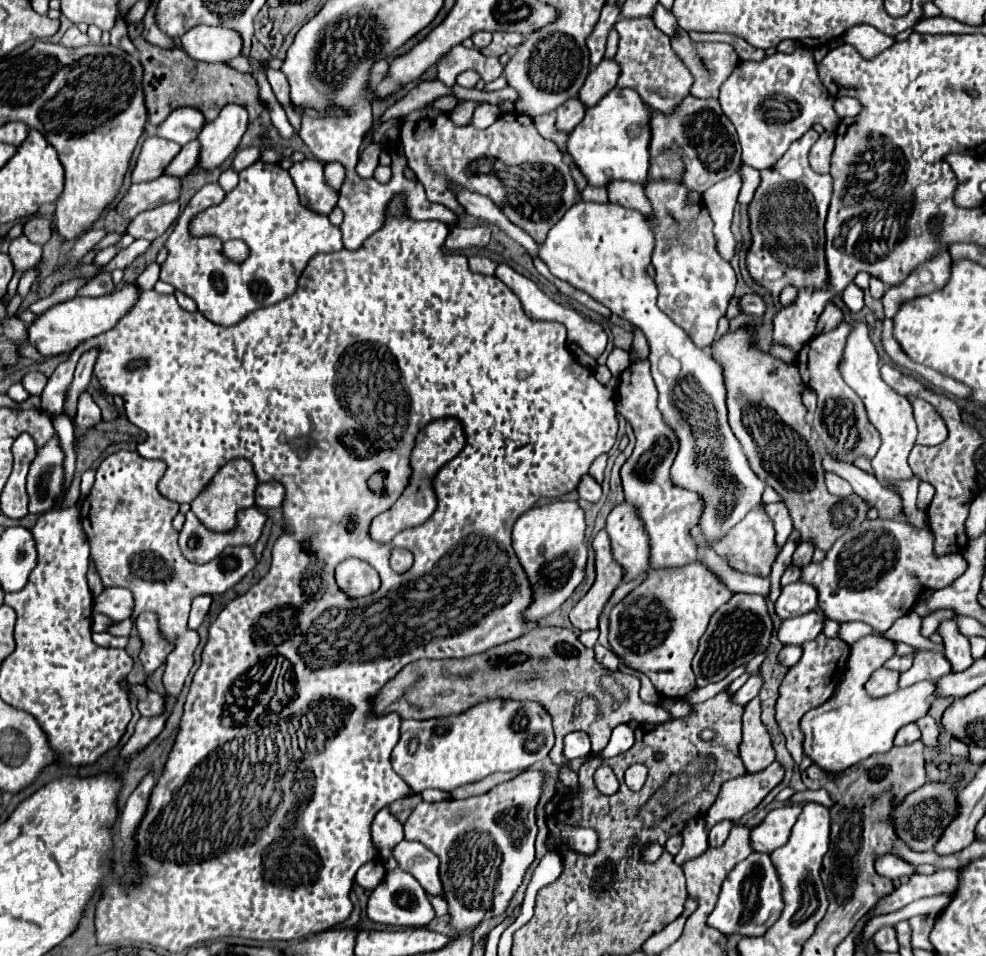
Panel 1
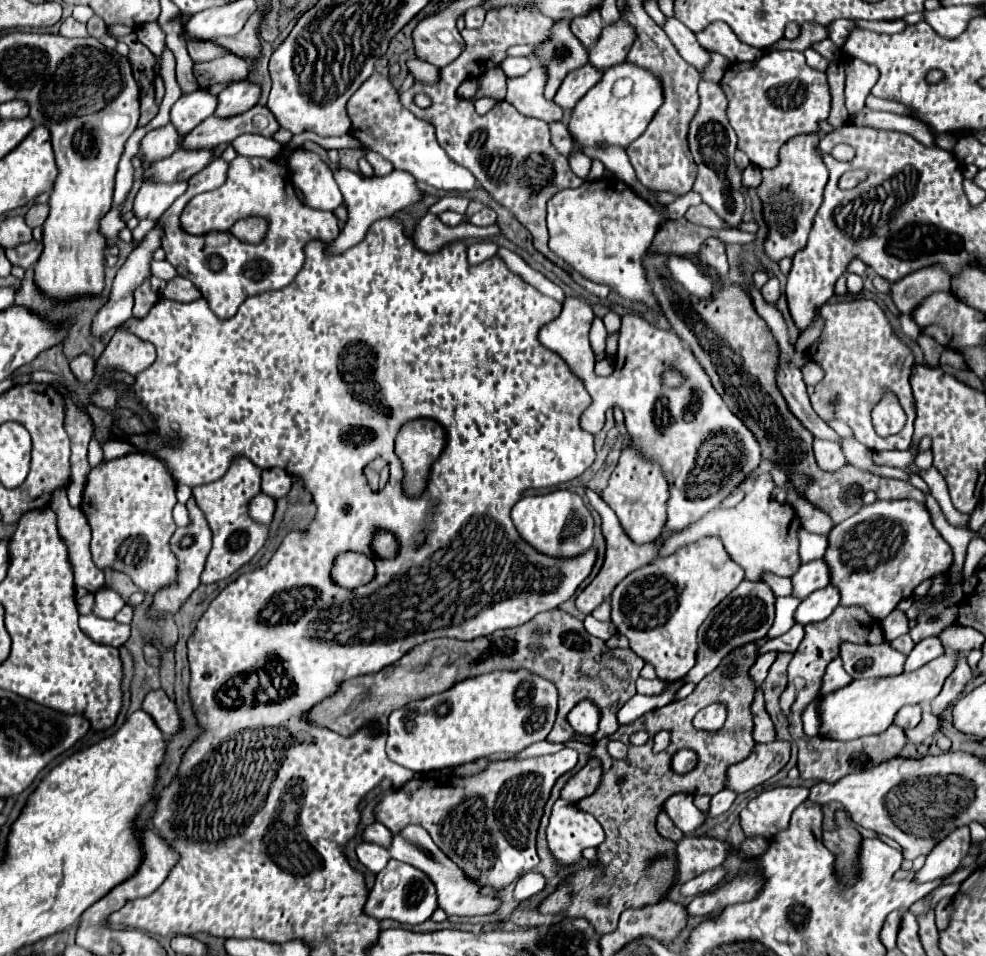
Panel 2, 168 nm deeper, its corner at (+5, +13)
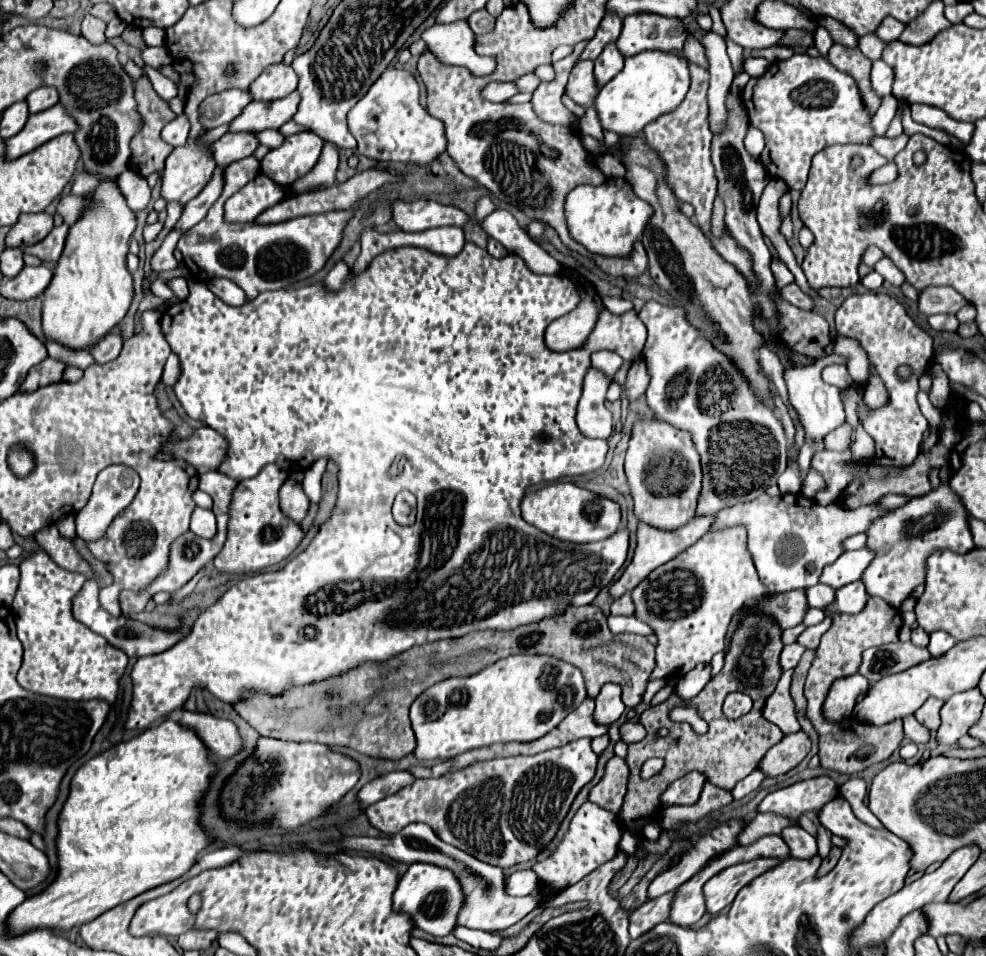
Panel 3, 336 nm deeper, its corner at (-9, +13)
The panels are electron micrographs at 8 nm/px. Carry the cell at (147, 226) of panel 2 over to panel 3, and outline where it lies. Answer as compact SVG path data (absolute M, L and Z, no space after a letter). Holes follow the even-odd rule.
M170 202L170 204L168 204L168 218L166 218L166 226L164 226L160 238L164 238L164 236L176 226L176 222L178 222L180 216L182 216L182 210L184 210L184 206L178 204L178 202Z

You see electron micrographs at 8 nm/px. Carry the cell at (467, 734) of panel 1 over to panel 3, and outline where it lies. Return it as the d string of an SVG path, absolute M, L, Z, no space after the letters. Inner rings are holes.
M528 654L508 656L472 676L442 680L418 696L418 700L410 708L412 730L418 740L414 754L420 760L434 760L434 758L448 760L462 752L490 746L496 742L514 742L514 740L532 742L546 736L552 728L556 728L574 708L578 708L578 704L584 698L586 698L584 678L576 666L564 660L556 660L554 656L528 656Z

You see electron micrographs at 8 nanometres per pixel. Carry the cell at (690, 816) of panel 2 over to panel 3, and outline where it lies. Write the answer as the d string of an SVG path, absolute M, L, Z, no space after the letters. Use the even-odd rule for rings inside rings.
M688 772L686 776L672 782L664 790L664 796L660 796L660 806L666 808L666 804L694 804L700 798L704 782L706 782L704 774Z

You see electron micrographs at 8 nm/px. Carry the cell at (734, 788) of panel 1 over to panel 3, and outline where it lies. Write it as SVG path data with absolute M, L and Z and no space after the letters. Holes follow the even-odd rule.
M800 730L794 734L786 734L780 740L780 744L774 744L774 748L768 750L758 768L764 770L766 776L780 776L798 766L808 752L810 752L810 738L806 732Z

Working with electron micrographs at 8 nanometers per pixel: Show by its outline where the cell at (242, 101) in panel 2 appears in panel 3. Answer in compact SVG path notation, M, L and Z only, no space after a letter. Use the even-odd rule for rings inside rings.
M280 62L280 64L272 64L268 66L250 86L250 92L254 96L254 100L264 100L264 102L270 102L270 100L278 100L280 96L288 96L290 92L296 90L296 84L298 84L298 76L296 72Z

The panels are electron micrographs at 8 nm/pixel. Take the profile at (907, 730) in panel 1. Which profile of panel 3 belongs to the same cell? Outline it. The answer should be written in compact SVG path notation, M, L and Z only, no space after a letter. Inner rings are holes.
M928 698L922 708L916 710L916 718L920 724L924 724L928 730L938 730L940 726L940 708L944 706L942 700L936 700L936 698Z

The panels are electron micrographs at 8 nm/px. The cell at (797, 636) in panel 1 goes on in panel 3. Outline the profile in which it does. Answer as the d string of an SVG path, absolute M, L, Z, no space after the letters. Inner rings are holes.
M856 580L852 584L846 584L842 588L836 590L836 600L832 606L828 606L826 616L834 616L834 614L858 614L864 604L868 602L868 592L862 580Z

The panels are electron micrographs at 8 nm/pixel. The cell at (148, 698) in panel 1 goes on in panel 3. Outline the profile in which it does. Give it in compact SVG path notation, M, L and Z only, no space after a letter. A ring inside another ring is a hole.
M184 710L180 724L194 728L198 732L198 736L202 738L202 742L212 750L212 754L222 760L236 756L244 748L238 728L232 720L222 720L212 714L204 714L204 712L186 712Z

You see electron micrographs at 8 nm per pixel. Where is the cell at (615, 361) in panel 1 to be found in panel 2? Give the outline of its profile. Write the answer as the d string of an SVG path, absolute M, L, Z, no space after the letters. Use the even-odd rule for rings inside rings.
M608 312L608 314L603 317L603 322L608 335L619 332L621 327L621 318L615 312Z

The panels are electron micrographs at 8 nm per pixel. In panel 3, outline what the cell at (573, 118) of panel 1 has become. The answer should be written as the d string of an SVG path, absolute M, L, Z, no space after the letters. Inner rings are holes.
M616 42L608 44L608 48L604 48L604 52L594 60L594 76L598 86L608 84L624 66L624 56L622 52L616 48Z

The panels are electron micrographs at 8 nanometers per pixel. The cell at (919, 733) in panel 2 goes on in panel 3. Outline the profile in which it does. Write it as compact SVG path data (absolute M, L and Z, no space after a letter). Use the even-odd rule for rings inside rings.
M906 716L906 718L904 718L904 734L906 734L912 742L916 742L916 744L926 744L926 742L930 740L928 728L920 726L914 716Z

